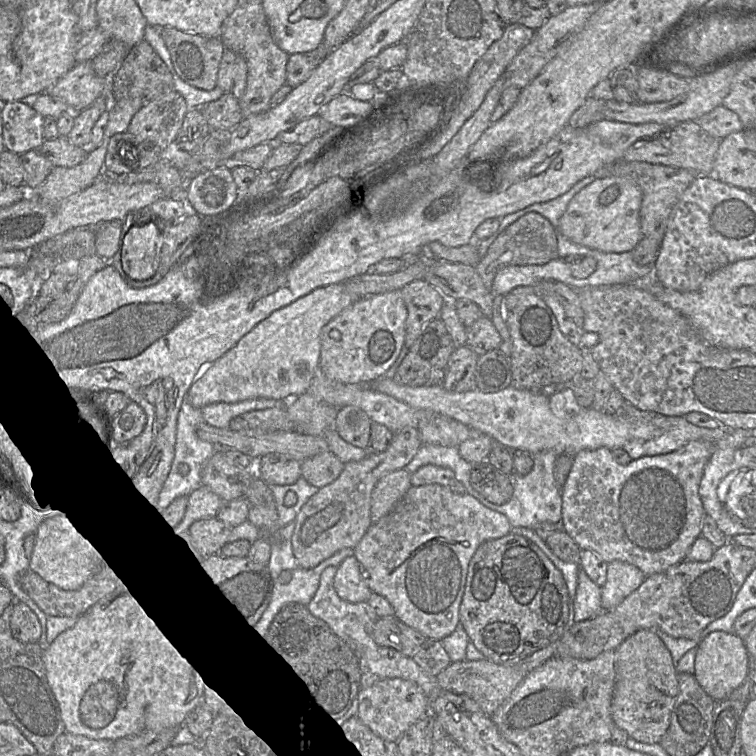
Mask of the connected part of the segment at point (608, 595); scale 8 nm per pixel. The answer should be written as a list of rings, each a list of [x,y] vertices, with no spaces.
[[[615,560],[608,563],[607,578],[601,587],[603,611],[612,611],[645,581],[646,576],[636,566]]]

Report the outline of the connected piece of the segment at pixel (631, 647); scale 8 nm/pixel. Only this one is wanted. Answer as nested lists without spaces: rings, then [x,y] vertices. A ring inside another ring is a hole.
[[[640,629],[615,649],[615,672],[611,703],[614,725],[638,742],[660,744],[679,692],[678,672],[669,650],[653,630]]]

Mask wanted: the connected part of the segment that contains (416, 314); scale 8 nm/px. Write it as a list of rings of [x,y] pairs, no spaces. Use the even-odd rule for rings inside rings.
[[[426,280],[412,281],[400,292],[407,308],[404,346],[410,348],[425,325],[439,318],[444,299]]]

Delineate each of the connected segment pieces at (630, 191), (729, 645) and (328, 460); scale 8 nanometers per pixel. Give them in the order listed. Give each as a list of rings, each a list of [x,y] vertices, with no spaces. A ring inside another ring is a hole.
[[[607,175],[595,179],[569,202],[559,219],[558,232],[572,242],[607,253],[632,251],[642,239],[642,192],[631,179]]]
[[[716,631],[704,637],[697,647],[694,676],[702,689],[721,701],[748,681],[749,658],[744,640],[734,633]]]
[[[326,451],[301,462],[301,477],[309,484],[321,488],[333,482],[344,464],[331,451]]]

